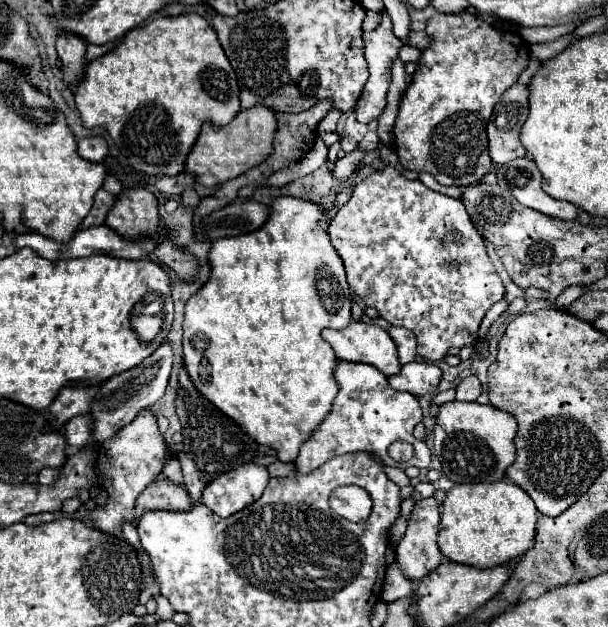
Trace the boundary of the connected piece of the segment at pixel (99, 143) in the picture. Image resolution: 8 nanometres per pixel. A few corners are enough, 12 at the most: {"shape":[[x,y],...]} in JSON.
{"shape":[[102,137],[78,139],[78,153],[90,163],[108,155]]}

